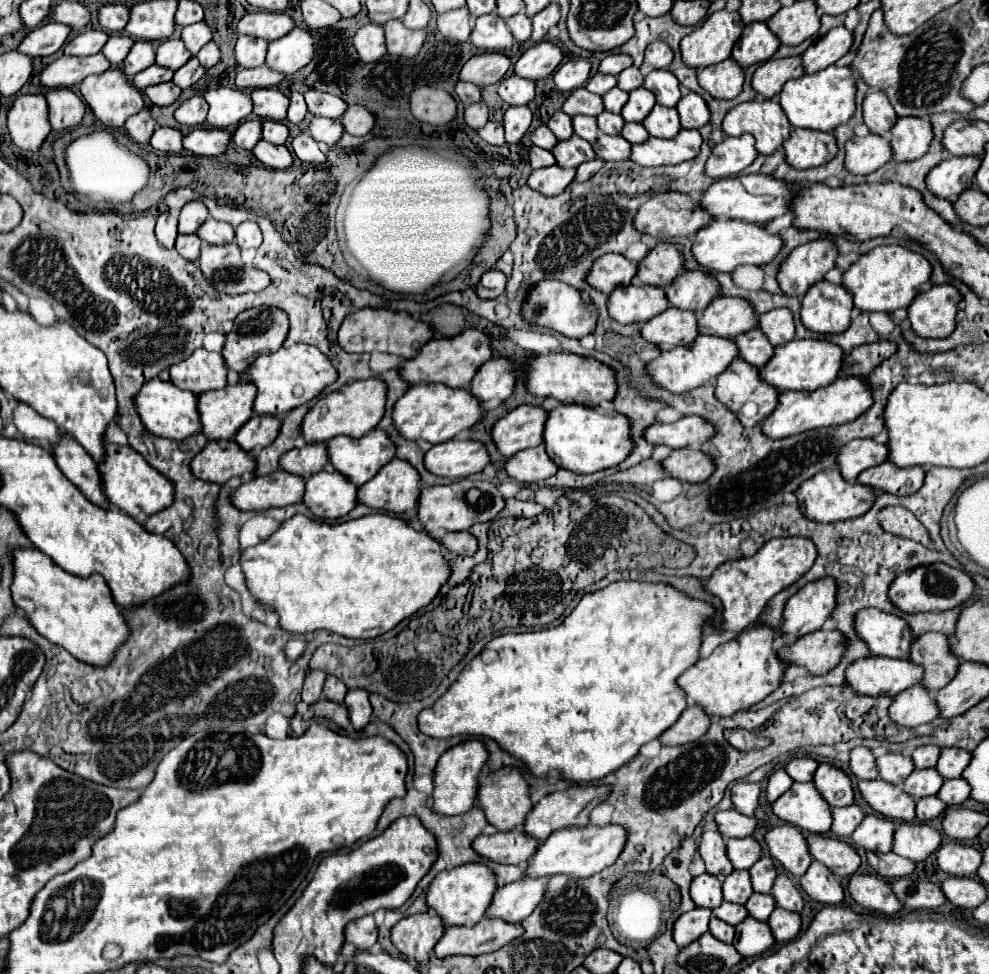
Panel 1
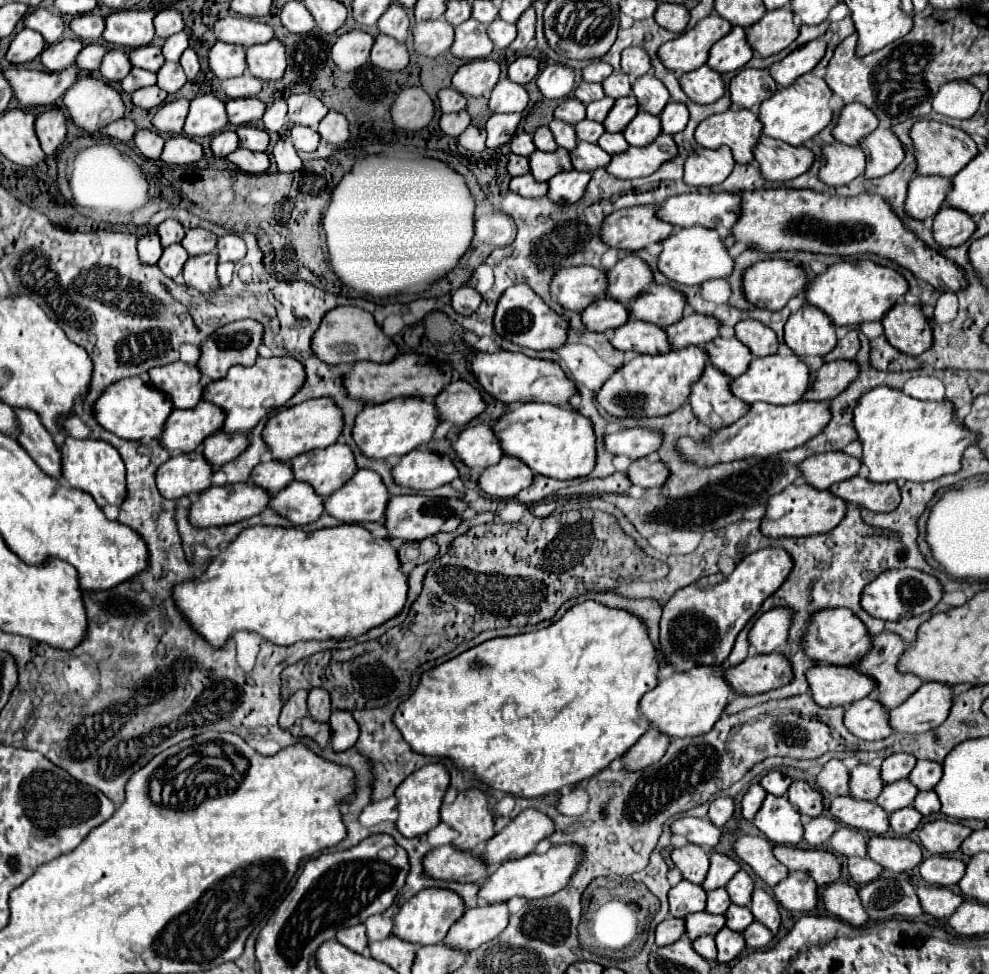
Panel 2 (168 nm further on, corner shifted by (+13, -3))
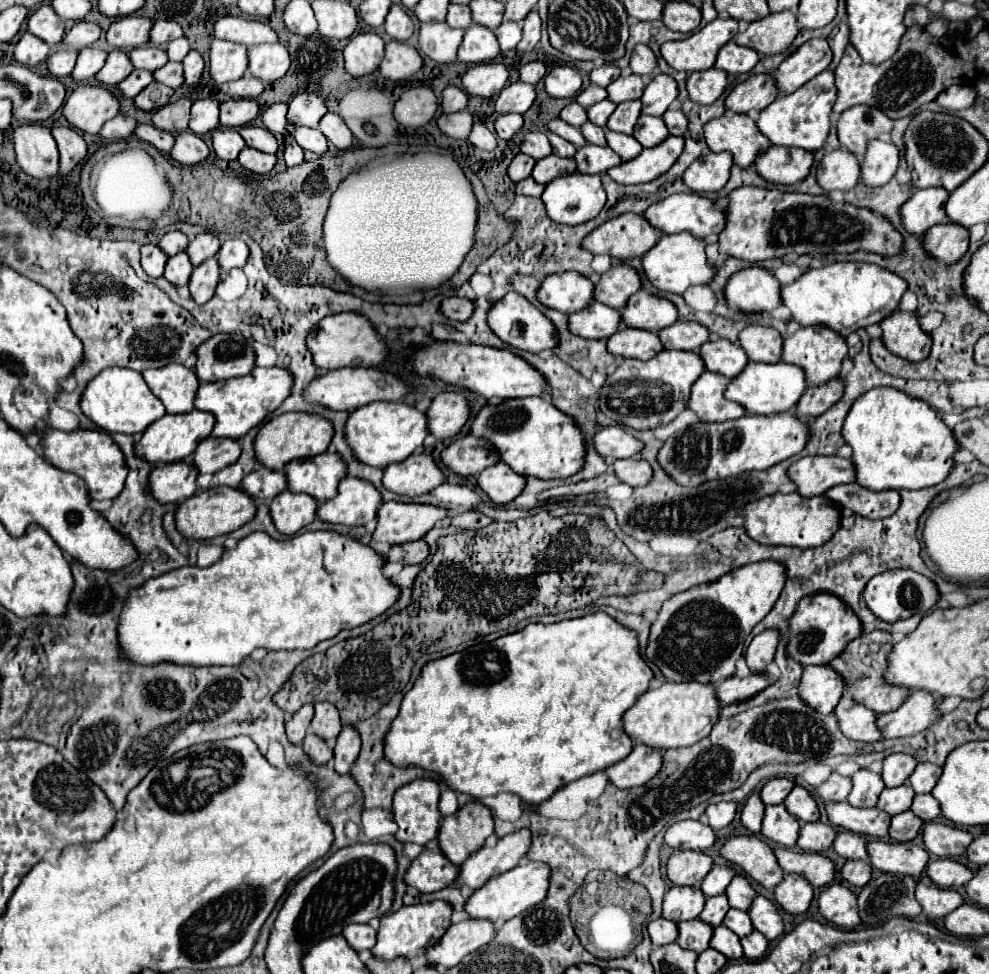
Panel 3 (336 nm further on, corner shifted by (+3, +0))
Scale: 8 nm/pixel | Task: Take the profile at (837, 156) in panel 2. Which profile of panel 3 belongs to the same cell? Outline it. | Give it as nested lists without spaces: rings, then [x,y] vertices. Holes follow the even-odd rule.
[[[839,148],[831,154],[827,152],[817,166],[817,184],[825,190],[849,192],[859,182],[859,160],[851,152]]]

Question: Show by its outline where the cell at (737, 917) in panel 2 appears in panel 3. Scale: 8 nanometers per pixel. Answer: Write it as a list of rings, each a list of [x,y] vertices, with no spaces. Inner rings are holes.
[[[731,908],[731,910],[727,912],[723,924],[725,924],[729,930],[733,930],[739,938],[743,938],[743,936],[747,936],[747,934],[753,932],[753,924],[751,924],[749,914],[747,914],[747,912],[741,912],[741,910],[733,910],[733,908]]]

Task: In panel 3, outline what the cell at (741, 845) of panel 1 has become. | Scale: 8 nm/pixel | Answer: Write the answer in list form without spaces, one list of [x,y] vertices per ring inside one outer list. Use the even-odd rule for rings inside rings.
[[[715,866],[715,868],[705,876],[705,880],[703,880],[703,884],[701,884],[701,892],[703,892],[705,896],[709,896],[709,898],[711,898],[711,896],[717,896],[717,894],[723,894],[733,876],[735,876],[733,868],[729,868],[729,866]]]

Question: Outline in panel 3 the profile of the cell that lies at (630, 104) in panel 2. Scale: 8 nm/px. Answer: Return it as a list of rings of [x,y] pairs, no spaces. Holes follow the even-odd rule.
[[[629,100],[621,102],[615,112],[611,114],[607,128],[613,132],[623,132],[623,134],[633,134],[633,126],[641,114],[641,102],[639,100]]]

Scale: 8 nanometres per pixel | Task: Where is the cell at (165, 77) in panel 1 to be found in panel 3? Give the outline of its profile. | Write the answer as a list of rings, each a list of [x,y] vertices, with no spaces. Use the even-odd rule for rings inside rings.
[[[133,70],[117,88],[125,98],[135,98],[145,86],[153,82],[153,74],[147,70]]]

